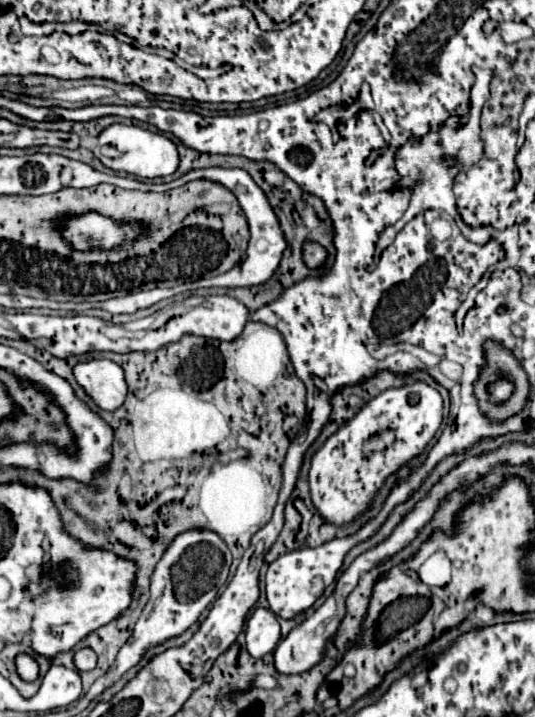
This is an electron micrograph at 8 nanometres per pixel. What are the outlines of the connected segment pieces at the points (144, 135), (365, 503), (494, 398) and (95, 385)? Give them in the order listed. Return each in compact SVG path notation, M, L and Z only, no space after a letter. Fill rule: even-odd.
M109 125L107 129L103 129L99 133L99 145L113 145L121 151L119 157L105 159L107 161L105 165L109 169L125 171L125 173L137 175L141 179L171 175L171 173L175 173L175 169L179 165L179 157L177 157L177 149L175 149L173 141L169 141L167 137L163 137L159 133L151 133L151 131L135 127L135 125Z
M413 383L413 385L403 385L399 389L387 389L379 397L371 399L351 421L347 421L343 425L343 429L339 429L335 435L331 435L325 441L325 445L311 459L309 487L311 487L311 501L313 501L313 507L317 509L317 513L327 523L333 523L337 527L347 525L347 523L355 521L359 515L363 515L371 507L371 503L373 503L377 491L383 487L385 479L389 475L397 473L401 467L405 467L407 461L411 461L423 453L423 449L435 437L435 433L441 425L441 417L443 417L443 399L433 387L429 387L425 383ZM409 395L417 395L417 403L411 403ZM381 431L391 431L395 435L393 443L377 445L377 449L373 449L371 455L365 455L365 451L369 451L367 445L373 439L377 439L381 435Z
M501 377L501 379L493 381L493 383L489 383L485 389L489 393L489 401L495 403L495 405L501 405L501 403L505 403L513 395L515 385L513 385L513 381Z
M93 359L75 365L73 375L101 409L113 411L123 405L127 397L127 383L123 369L117 363L109 359Z

